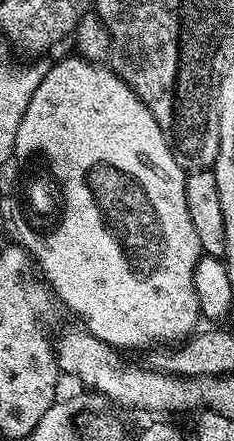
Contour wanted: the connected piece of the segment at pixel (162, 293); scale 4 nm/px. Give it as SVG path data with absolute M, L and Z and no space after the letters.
M81 56L73 57L62 58L54 67L51 65L47 69L36 92L32 92L32 100L28 100L24 120L20 120L20 129L16 132L16 144L23 159L29 156L30 150L50 154L50 162L54 162L54 170L58 170L58 178L62 178L62 186L66 186L66 199L70 201L70 210L66 210L66 222L62 222L62 230L58 230L58 234L50 234L50 238L42 238L28 232L20 232L16 235L17 241L30 251L30 257L34 259L37 269L41 273L42 270L46 273L45 281L56 295L57 301L61 305L63 302L72 313L78 314L79 320L82 321L79 323L100 340L115 348L181 343L199 329L200 311L198 293L194 287L194 275L198 268L198 260L203 257L200 236L196 236L196 227L192 224L191 213L188 212L187 171L174 159L164 132L160 124L156 124L152 112L148 112L140 96L136 96L136 92L132 92L132 88L124 84L122 77L115 74L109 65L89 62Z

